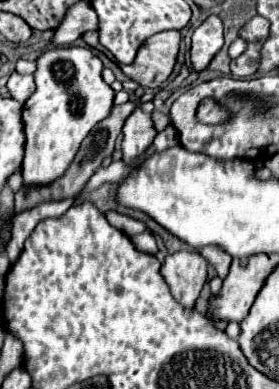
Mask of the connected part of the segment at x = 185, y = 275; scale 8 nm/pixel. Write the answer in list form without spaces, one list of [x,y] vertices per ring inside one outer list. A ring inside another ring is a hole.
[[[181,250],[165,258],[161,274],[177,302],[181,302],[185,308],[193,308],[207,280],[207,266],[207,260],[199,252],[189,250]]]

